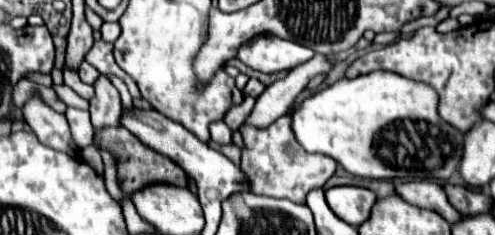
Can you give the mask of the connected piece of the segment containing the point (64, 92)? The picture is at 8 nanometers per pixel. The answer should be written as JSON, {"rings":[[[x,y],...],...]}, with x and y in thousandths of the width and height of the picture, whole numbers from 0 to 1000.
{"rings":[[[109,362],[109,379],[113,379],[113,396],[117,396],[117,413],[137,447],[137,455],[158,455],[158,464],[178,464],[178,430],[174,421],[166,421],[162,404],[154,404],[141,370],[133,370],[133,362]]]}

